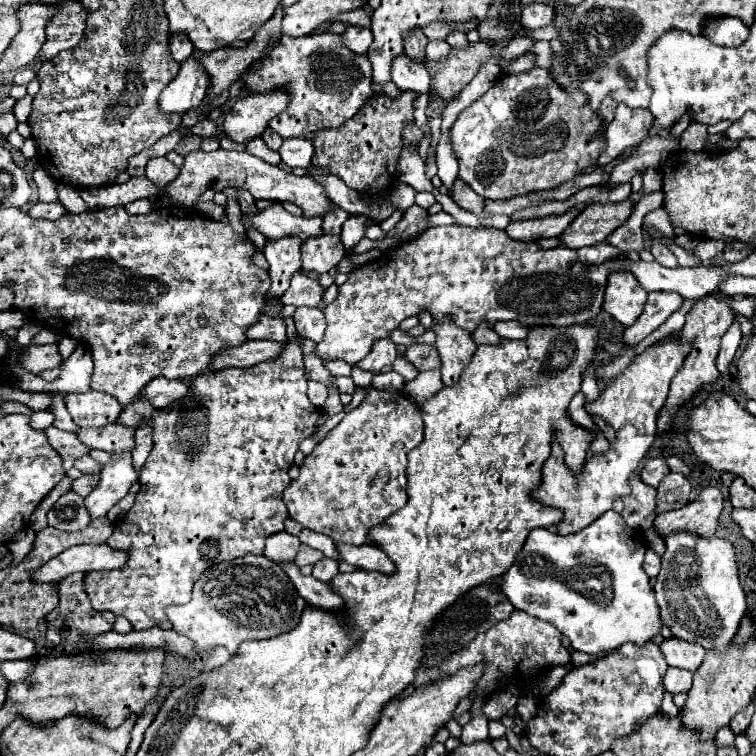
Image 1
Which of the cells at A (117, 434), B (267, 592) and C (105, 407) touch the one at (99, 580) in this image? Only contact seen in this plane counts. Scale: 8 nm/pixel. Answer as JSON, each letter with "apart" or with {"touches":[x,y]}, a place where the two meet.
{"A":{"touches":[125,425]},"B":{"touches":[201,573]},"C":{"touches":[119,415]}}

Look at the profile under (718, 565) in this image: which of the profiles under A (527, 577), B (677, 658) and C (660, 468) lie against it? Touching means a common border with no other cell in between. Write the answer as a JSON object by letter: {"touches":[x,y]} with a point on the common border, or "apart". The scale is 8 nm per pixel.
{"A":{"touches":[658,605]},"B":{"touches":[689,641]},"C":"apart"}

